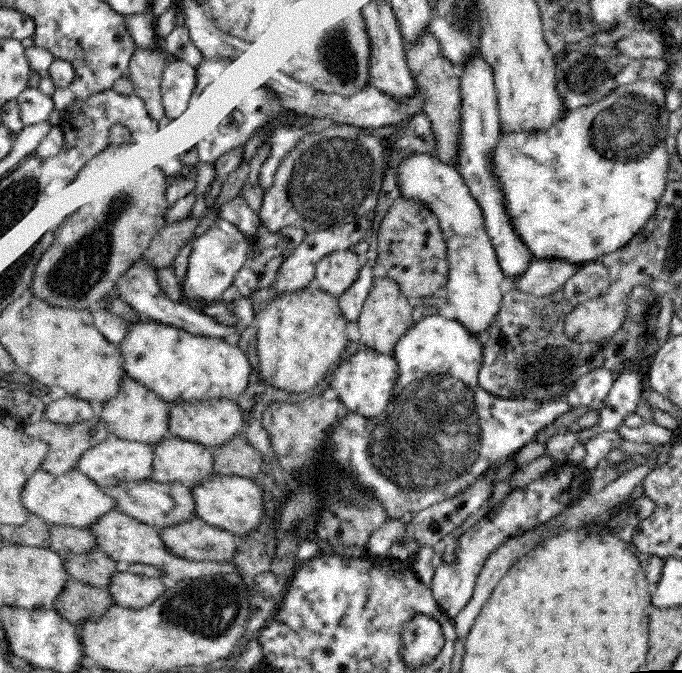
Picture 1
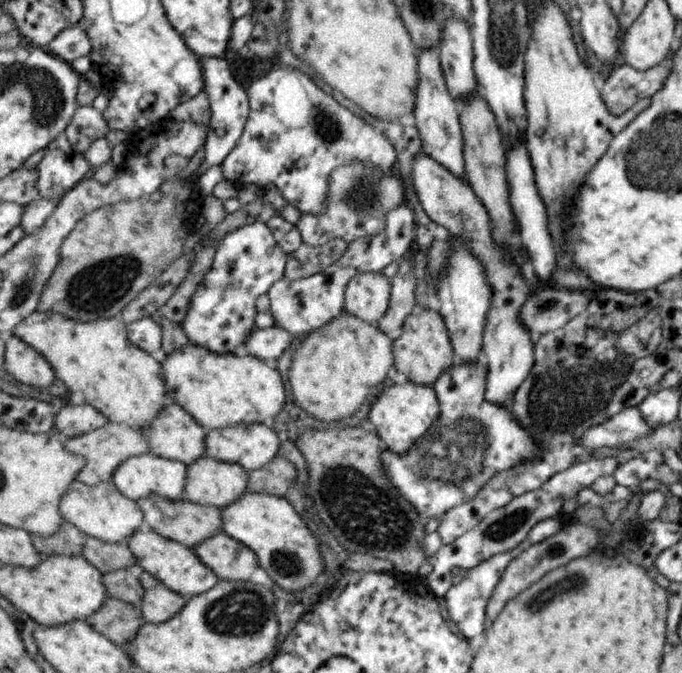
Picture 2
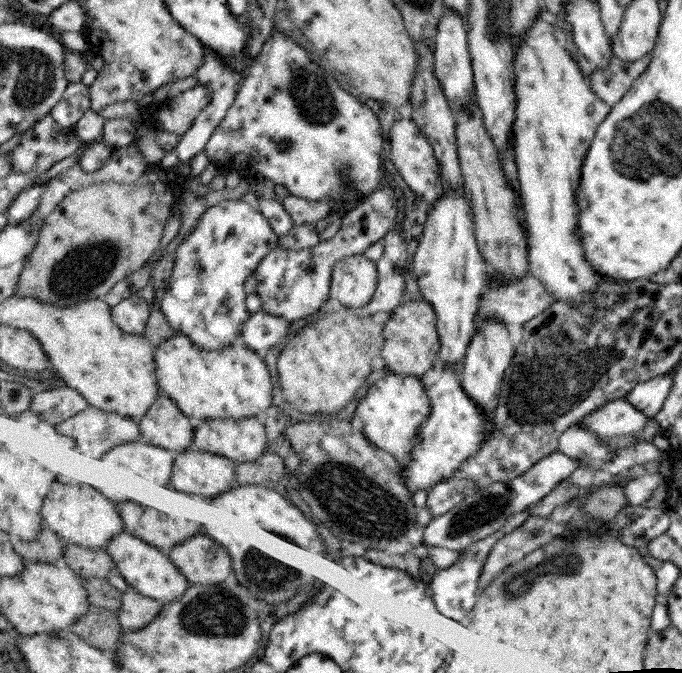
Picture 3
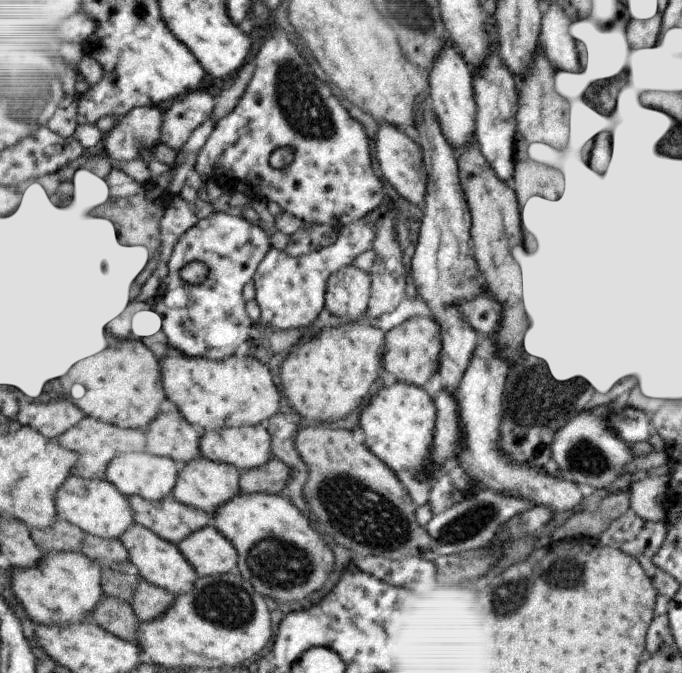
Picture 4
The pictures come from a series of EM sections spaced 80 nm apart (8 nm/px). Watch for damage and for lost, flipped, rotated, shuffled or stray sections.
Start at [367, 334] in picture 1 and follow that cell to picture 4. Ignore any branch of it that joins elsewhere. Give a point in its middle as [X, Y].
[412, 351]

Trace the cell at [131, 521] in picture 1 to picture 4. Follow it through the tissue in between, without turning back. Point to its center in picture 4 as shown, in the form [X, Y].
[163, 563]

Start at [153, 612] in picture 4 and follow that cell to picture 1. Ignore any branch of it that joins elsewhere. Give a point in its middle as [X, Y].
[129, 588]

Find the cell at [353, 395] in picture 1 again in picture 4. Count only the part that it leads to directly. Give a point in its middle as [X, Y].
[398, 424]

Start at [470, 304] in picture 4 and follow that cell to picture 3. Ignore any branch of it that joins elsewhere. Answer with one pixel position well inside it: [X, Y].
[514, 305]

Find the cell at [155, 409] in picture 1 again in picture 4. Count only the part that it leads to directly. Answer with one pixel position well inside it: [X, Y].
[171, 435]

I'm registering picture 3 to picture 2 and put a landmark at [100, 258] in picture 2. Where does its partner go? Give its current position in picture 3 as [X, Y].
[86, 239]

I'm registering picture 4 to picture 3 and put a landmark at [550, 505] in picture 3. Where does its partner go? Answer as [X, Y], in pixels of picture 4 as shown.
[547, 512]

